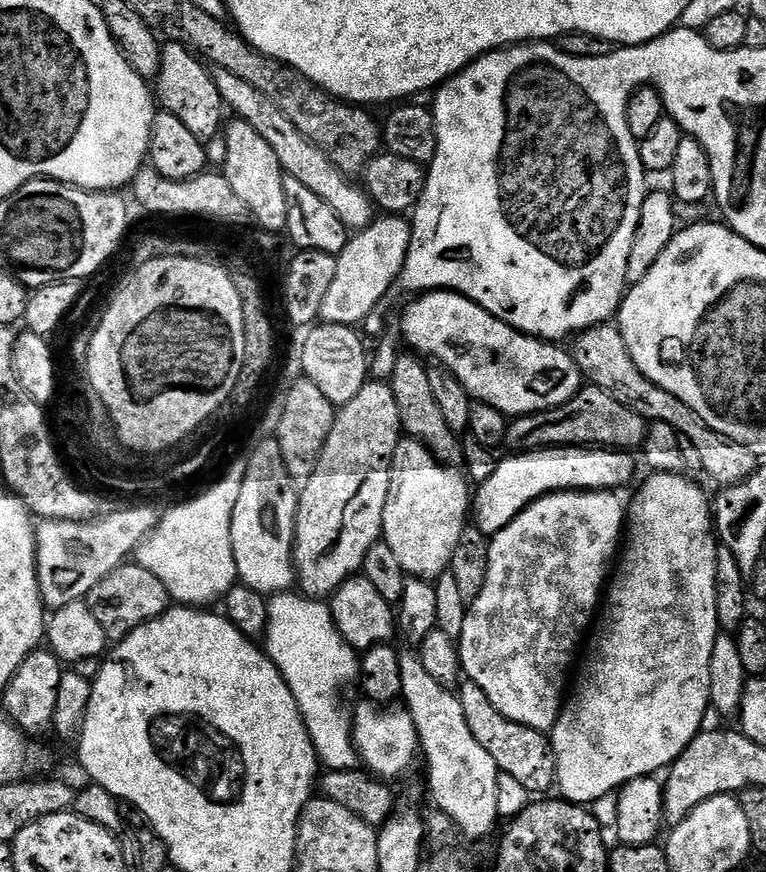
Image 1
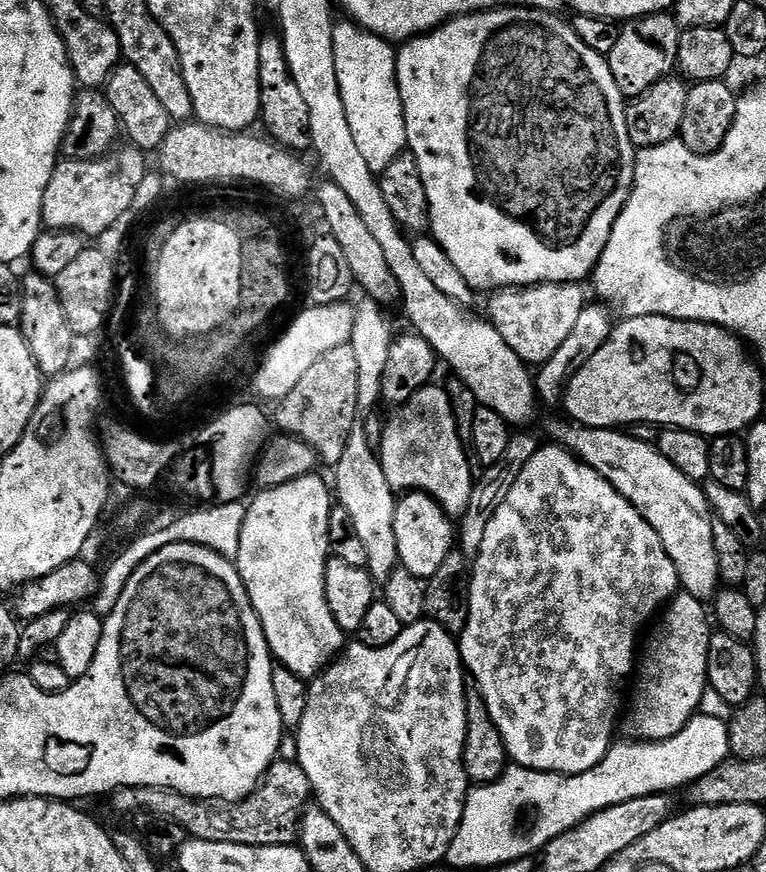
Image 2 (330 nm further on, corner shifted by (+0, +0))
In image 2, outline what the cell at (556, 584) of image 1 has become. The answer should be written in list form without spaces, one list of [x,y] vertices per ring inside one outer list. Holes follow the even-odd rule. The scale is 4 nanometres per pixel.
[[[552,442],[549,448],[537,447],[534,458],[522,466],[518,478],[504,492],[504,501],[496,507],[486,526],[486,538],[482,538],[482,546],[471,565],[470,575],[472,589],[468,592],[468,621],[458,636],[460,658],[467,675],[478,682],[480,696],[486,702],[490,718],[504,739],[509,761],[521,768],[535,772],[558,772],[561,776],[577,776],[586,770],[594,770],[594,766],[606,758],[614,743],[612,735],[616,732],[616,719],[619,716],[621,719],[626,704],[625,692],[638,668],[636,639],[640,636],[640,627],[648,623],[651,625],[657,613],[681,591],[678,570],[674,570],[674,562],[670,562],[670,554],[666,554],[662,538],[654,534],[654,526],[650,526],[650,522],[638,514],[636,507],[625,496],[618,494],[618,490],[614,490],[602,474],[598,474],[598,470],[581,464],[567,448]]]

